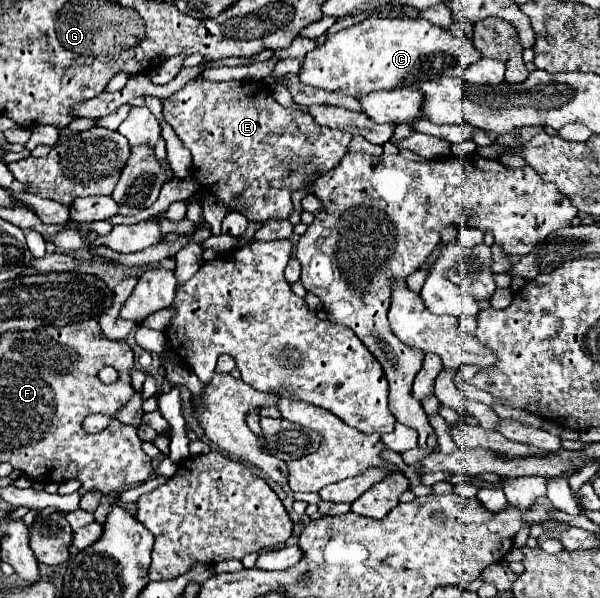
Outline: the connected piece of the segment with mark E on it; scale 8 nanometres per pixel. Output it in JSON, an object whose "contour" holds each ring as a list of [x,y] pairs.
{"contour":[[[195,77],[191,79],[187,85],[183,85],[177,93],[173,93],[171,97],[163,99],[163,115],[167,119],[167,123],[173,127],[173,131],[177,133],[177,137],[183,141],[183,145],[191,151],[191,157],[193,157],[193,177],[199,181],[201,185],[201,191],[209,191],[209,193],[215,193],[219,199],[225,201],[225,205],[233,211],[241,211],[247,219],[251,221],[257,221],[257,223],[265,223],[269,219],[287,219],[289,213],[293,211],[293,205],[291,205],[291,191],[299,189],[299,185],[303,183],[303,179],[315,179],[317,175],[333,169],[341,157],[347,153],[347,145],[351,141],[351,135],[347,131],[339,131],[339,129],[329,129],[329,127],[321,127],[315,123],[315,119],[309,115],[309,113],[301,113],[297,109],[285,109],[281,107],[267,89],[261,89],[257,91],[257,81],[209,81],[209,79],[203,79],[203,77]]]}

